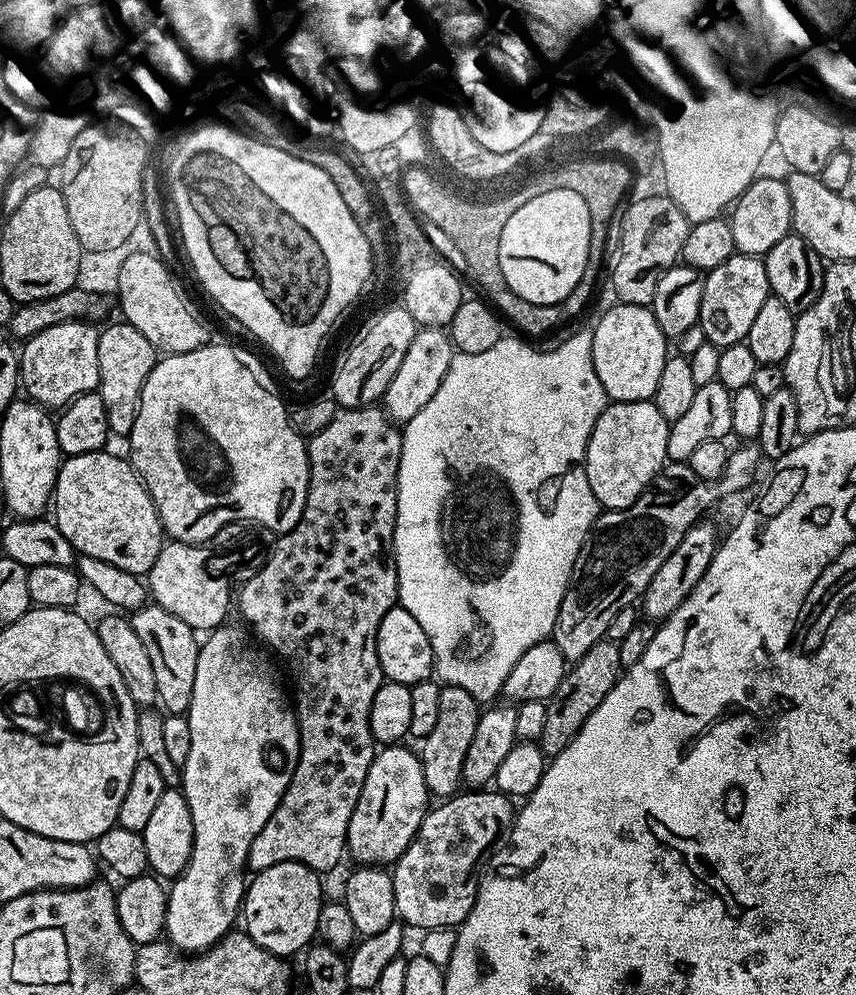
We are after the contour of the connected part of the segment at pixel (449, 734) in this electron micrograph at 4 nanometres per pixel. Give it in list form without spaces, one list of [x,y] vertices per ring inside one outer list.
[[[444,684],[438,694],[438,719],[434,730],[419,749],[422,778],[426,778],[429,793],[436,798],[447,798],[456,795],[462,788],[462,762],[466,762],[466,750],[474,738],[474,730],[480,721],[481,705],[471,696],[453,684]]]

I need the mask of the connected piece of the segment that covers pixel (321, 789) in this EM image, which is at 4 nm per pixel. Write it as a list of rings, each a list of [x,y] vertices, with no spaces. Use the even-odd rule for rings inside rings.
[[[383,407],[340,408],[334,414],[334,418],[330,418],[329,424],[322,430],[318,430],[318,434],[314,434],[307,441],[306,447],[308,449],[308,493],[306,494],[306,506],[302,510],[302,518],[291,530],[275,537],[267,562],[245,579],[248,581],[245,582],[244,589],[238,592],[238,604],[240,600],[240,612],[244,615],[245,620],[243,623],[251,629],[257,641],[267,645],[277,657],[280,655],[288,663],[289,670],[292,671],[292,684],[296,687],[294,711],[296,725],[300,727],[300,757],[298,766],[294,770],[294,778],[290,778],[290,786],[286,790],[286,794],[282,794],[282,802],[278,802],[274,814],[270,814],[266,826],[262,826],[262,830],[258,830],[258,838],[254,838],[254,842],[250,842],[248,868],[253,873],[266,870],[278,862],[289,860],[305,864],[307,868],[312,868],[315,872],[327,874],[340,859],[345,859],[350,814],[354,814],[358,794],[362,794],[362,782],[366,782],[370,762],[378,751],[368,721],[374,696],[380,685],[385,682],[376,653],[376,635],[382,618],[398,600],[396,558],[392,555],[392,531],[396,528],[396,483],[398,482],[400,451],[402,450],[401,429],[389,420]]]

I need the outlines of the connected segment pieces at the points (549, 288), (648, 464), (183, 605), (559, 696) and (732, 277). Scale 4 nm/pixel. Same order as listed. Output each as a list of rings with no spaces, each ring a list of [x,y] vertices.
[[[550,192],[521,208],[504,229],[500,248],[510,290],[526,302],[557,304],[578,286],[590,254],[590,206],[582,194]]]
[[[652,400],[612,402],[594,422],[590,442],[586,446],[584,469],[601,509],[629,508],[639,496],[649,491],[652,479],[665,467],[668,451],[669,422],[662,418]]]
[[[177,540],[165,543],[160,549],[154,566],[146,573],[146,587],[151,599],[162,610],[170,610],[186,626],[197,633],[204,634],[220,627],[229,619],[228,603],[233,603],[234,592],[228,589],[228,580],[224,577],[223,555],[217,554],[211,547],[202,544],[183,544]]]
[[[605,639],[590,646],[590,650],[586,650],[586,654],[582,654],[582,658],[565,671],[562,682],[558,682],[558,690],[554,690],[552,697],[545,703],[546,724],[538,739],[545,757],[557,756],[572,741],[586,718],[594,714],[602,698],[610,694],[610,690],[620,678],[621,671],[619,643]]]
[[[729,258],[722,266],[718,266],[718,270],[706,274],[700,280],[694,325],[695,335],[700,335],[699,343],[710,346],[717,354],[737,347],[743,341],[746,326],[750,326],[758,306],[765,300],[764,279],[759,263],[756,260]]]

